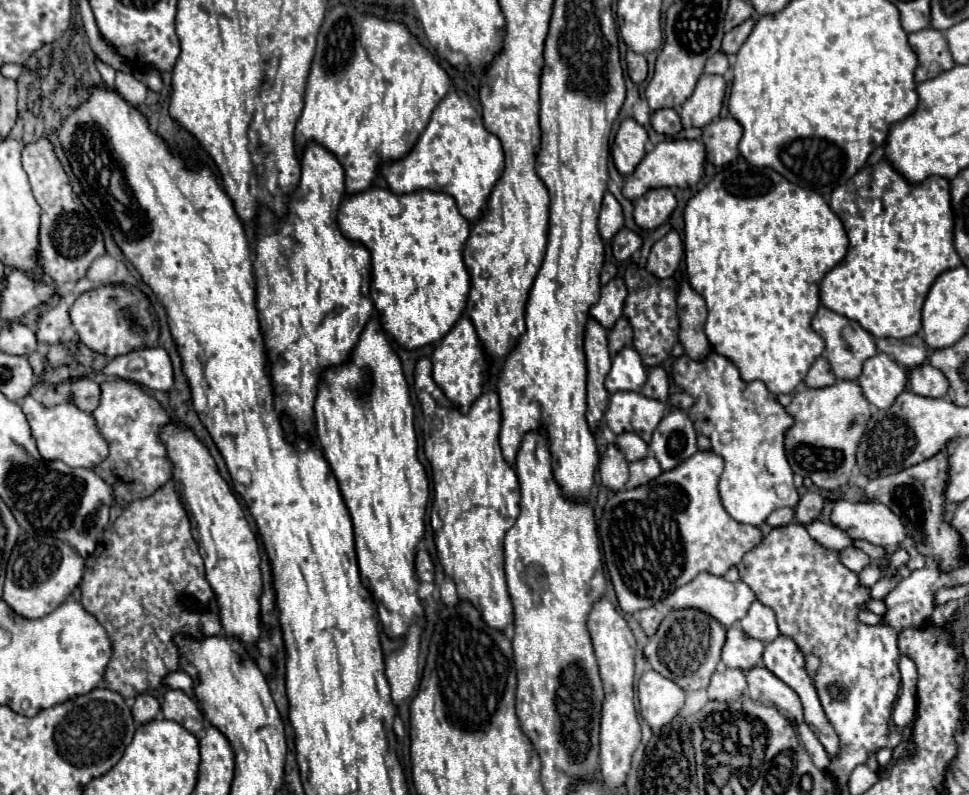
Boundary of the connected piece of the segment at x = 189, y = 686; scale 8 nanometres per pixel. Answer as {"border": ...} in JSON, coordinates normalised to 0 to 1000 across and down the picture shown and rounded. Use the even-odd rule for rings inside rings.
{"border":[[[182,844],[182,847],[175,847],[169,859],[175,864],[175,867],[186,867],[190,869],[194,877],[200,877],[200,857],[194,847],[190,844]]]}

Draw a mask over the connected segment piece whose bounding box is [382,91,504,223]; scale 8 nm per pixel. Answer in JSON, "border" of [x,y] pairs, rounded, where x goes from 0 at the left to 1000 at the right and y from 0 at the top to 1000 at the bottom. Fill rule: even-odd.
{"border":[[[477,114],[460,119],[448,137],[442,160],[429,177],[427,187],[413,203],[394,210],[400,235],[409,245],[427,240],[454,240],[466,245],[475,268],[485,278],[493,278],[502,265],[506,243],[520,215],[520,190],[516,177],[502,165],[497,147]]]}

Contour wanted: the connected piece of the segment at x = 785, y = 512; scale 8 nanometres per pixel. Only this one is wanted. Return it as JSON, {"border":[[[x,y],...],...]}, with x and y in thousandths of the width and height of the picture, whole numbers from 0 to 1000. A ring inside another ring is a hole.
{"border":[[[801,640],[801,643],[791,653],[791,658],[793,658],[795,663],[807,663],[807,660],[817,658],[817,653],[819,653],[819,640]]]}

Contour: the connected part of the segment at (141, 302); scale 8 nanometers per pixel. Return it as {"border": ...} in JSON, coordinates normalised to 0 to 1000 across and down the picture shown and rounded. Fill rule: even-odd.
{"border":[[[122,356],[105,358],[85,369],[72,386],[72,401],[83,429],[91,439],[109,449],[122,449],[138,439],[157,436],[161,431],[163,421],[159,414],[159,394],[155,389],[157,384],[153,374],[142,361]]]}

